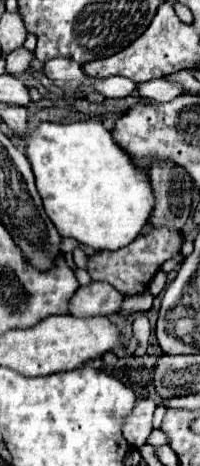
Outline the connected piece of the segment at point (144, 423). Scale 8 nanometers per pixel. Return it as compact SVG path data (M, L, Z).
M144 398L144 400L138 400L130 418L126 420L126 426L124 426L124 434L126 434L126 440L134 446L134 448L142 448L150 436L150 432L154 430L152 428L152 416L154 416L154 410L156 410L156 404L154 400L150 398Z

